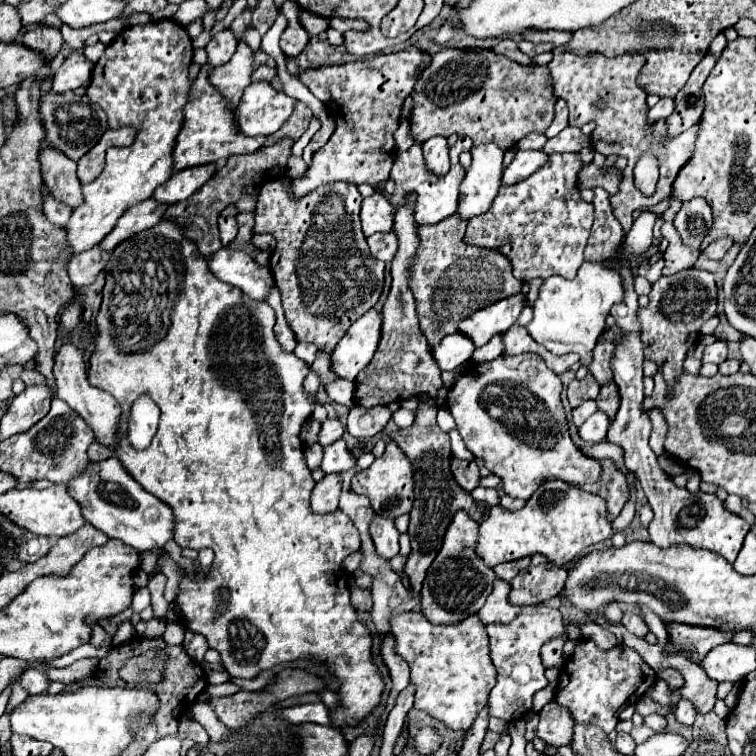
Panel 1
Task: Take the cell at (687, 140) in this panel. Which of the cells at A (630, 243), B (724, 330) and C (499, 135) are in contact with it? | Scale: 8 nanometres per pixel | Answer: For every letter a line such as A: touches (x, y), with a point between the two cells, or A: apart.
A: touches (630, 228)
B: apart
C: touches (551, 82)

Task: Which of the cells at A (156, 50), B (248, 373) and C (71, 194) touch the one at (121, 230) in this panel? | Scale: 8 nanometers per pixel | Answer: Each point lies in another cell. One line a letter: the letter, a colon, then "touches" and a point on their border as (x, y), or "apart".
A: touches (121, 216)
B: touches (132, 237)
C: apart

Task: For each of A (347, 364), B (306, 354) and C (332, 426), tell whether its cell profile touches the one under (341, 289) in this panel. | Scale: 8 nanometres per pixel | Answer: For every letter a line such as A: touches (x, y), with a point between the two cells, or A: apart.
A: touches (349, 327)
B: touches (309, 342)
C: apart

